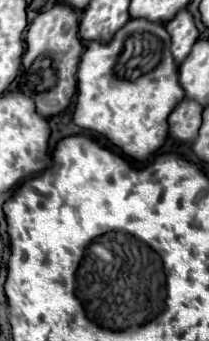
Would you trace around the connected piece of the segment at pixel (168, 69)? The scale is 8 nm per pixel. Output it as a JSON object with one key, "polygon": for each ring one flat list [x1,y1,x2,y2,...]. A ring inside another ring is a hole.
{"polygon":[[129,19,111,41,89,41,77,71,73,121,101,133,137,161,147,161,167,137,167,117,185,97,171,55,171,35,163,23]]}

